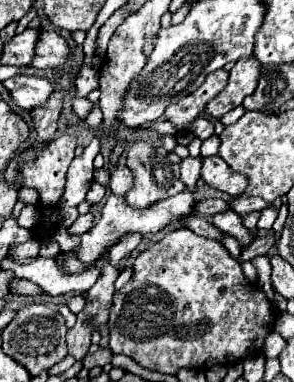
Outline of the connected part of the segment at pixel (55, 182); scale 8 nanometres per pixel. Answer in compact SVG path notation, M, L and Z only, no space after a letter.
M61 134L51 140L51 146L47 146L47 150L43 150L43 156L39 156L35 162L23 166L23 170L21 170L23 172L23 186L37 188L43 206L57 206L59 204L59 198L63 196L63 188L65 188L67 168L75 158L75 146L77 146L75 136Z

